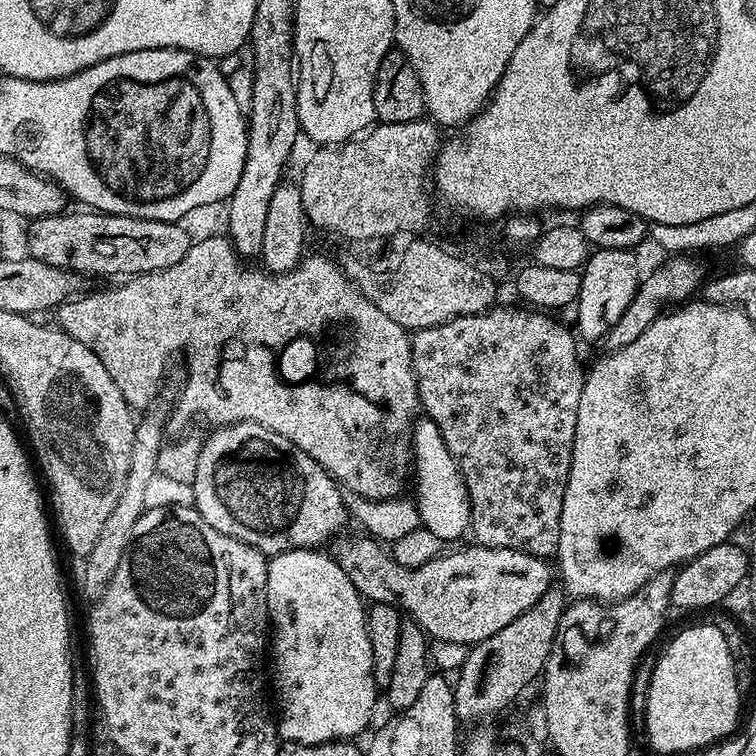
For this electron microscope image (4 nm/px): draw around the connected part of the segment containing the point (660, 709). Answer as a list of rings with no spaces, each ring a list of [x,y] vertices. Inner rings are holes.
[[[710,622],[696,624],[693,628],[684,628],[664,648],[664,653],[656,660],[656,669],[652,672],[652,681],[648,684],[648,709],[644,720],[648,723],[648,740],[656,752],[694,753],[725,738],[736,731],[736,723],[741,723],[740,699],[742,693],[735,680],[735,668],[726,638]]]

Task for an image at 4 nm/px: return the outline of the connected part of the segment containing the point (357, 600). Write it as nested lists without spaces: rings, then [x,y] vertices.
[[[299,548],[298,550],[290,550],[289,552],[280,552],[277,556],[268,560],[268,581],[266,582],[266,590],[268,591],[268,618],[270,621],[270,652],[272,648],[272,676],[270,672],[270,680],[276,683],[276,700],[280,703],[280,712],[278,708],[278,736],[281,741],[290,744],[330,744],[333,742],[348,742],[367,726],[372,720],[372,711],[376,708],[376,687],[378,681],[376,679],[376,671],[374,670],[374,658],[372,657],[372,647],[370,646],[370,634],[368,633],[368,618],[366,615],[366,604],[360,595],[360,591],[354,586],[354,582],[350,582],[350,578],[346,578],[346,574],[342,570],[342,566],[338,566],[331,555],[325,554],[323,551],[313,550],[310,548]]]

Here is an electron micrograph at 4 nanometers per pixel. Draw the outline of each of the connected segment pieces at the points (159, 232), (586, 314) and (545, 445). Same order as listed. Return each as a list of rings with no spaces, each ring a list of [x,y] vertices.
[[[66,210],[60,215],[38,217],[31,221],[29,226],[29,257],[44,262],[47,266],[54,266],[62,269],[62,271],[77,272],[84,278],[90,276],[116,276],[112,278],[131,278],[139,276],[142,272],[157,272],[158,270],[166,270],[170,266],[174,266],[174,262],[186,258],[186,250],[193,244],[193,240],[186,234],[183,223],[173,222],[171,220],[139,220],[138,218],[130,218],[129,216],[108,216],[104,212],[95,210],[80,210],[84,212],[71,212]]]
[[[598,248],[589,255],[584,267],[579,269],[580,293],[574,305],[574,313],[576,312],[574,328],[581,341],[603,341],[614,326],[614,322],[618,322],[618,318],[622,318],[622,313],[630,306],[634,294],[640,289],[642,279],[642,271],[640,272],[639,266],[636,265],[636,255],[635,251],[627,248],[622,250]]]
[[[493,307],[486,312],[479,312],[473,316],[459,316],[453,320],[442,322],[433,328],[418,328],[411,333],[412,342],[412,369],[416,375],[416,385],[418,386],[418,394],[420,395],[420,407],[423,415],[429,420],[433,420],[438,426],[438,430],[442,434],[442,438],[446,442],[446,446],[450,450],[450,454],[454,454],[454,462],[458,462],[458,470],[462,474],[462,478],[466,482],[466,490],[470,498],[470,506],[472,507],[472,523],[470,525],[471,535],[476,535],[475,543],[482,548],[509,548],[510,550],[518,550],[519,552],[529,552],[531,556],[543,556],[545,558],[555,557],[556,547],[558,546],[558,530],[560,529],[560,519],[562,518],[562,498],[566,494],[566,482],[570,474],[570,462],[572,461],[572,447],[574,446],[574,430],[578,422],[578,402],[580,395],[584,389],[585,369],[580,369],[580,356],[576,353],[577,337],[574,335],[571,327],[563,328],[556,320],[551,320],[551,315],[545,314],[540,310],[529,310],[527,307],[520,308],[500,308]]]

